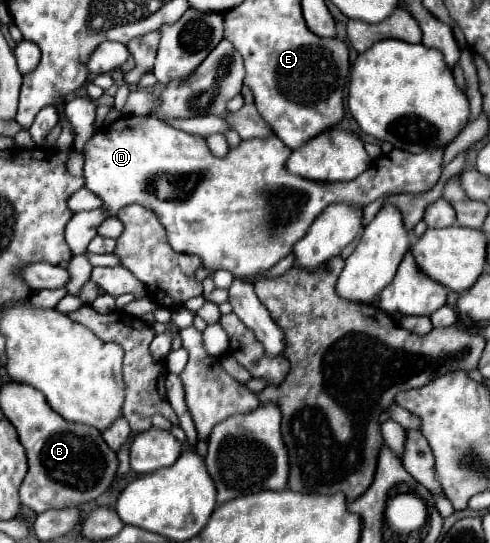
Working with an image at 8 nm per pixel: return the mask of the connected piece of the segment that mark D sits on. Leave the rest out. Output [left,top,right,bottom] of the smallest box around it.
[65,114,443,278]

